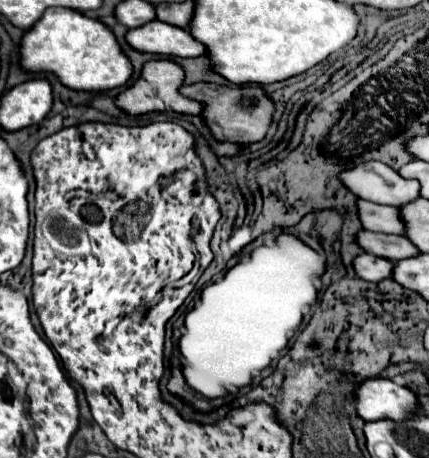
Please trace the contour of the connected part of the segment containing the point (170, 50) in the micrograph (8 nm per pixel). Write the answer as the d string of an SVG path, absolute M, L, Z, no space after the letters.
M152 20L140 28L128 30L126 40L140 52L152 52L162 56L192 58L206 54L206 46L198 42L188 28L178 28L162 20Z

